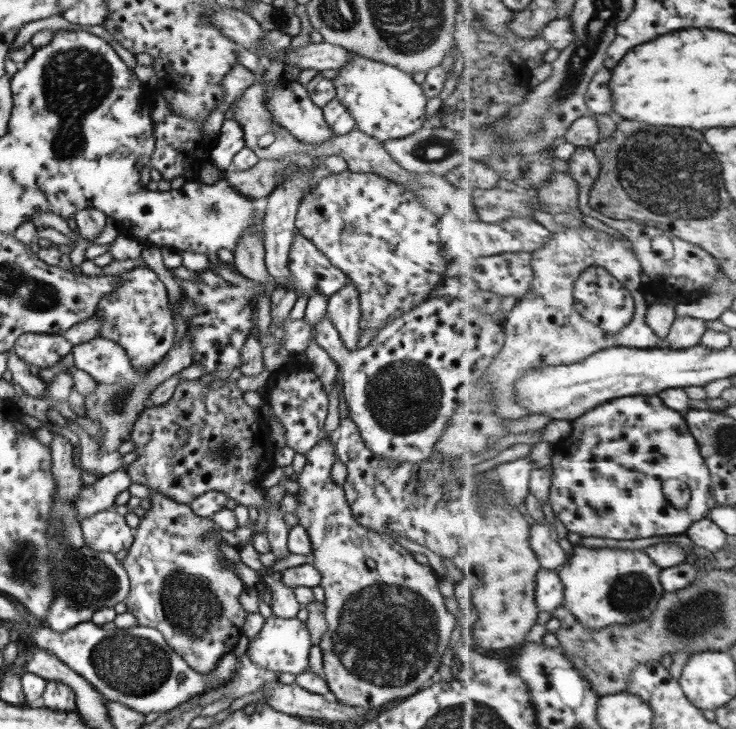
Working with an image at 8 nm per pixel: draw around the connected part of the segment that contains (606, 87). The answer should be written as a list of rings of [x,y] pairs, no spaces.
[[[606,66],[601,68],[593,78],[587,94],[587,101],[592,113],[616,115],[610,80],[612,80],[612,70]]]

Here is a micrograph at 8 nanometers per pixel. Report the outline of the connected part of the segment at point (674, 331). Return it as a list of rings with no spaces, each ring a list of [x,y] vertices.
[[[678,317],[669,334],[672,349],[688,349],[702,345],[708,330],[707,320],[693,317]]]

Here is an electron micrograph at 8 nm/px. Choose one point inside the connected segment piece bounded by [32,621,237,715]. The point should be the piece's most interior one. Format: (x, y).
(136, 666)

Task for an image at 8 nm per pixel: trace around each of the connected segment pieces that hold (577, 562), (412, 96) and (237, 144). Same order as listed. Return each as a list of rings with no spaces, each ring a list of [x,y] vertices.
[[[581,544],[573,546],[574,554],[558,570],[558,577],[564,581],[567,589],[566,607],[570,608],[588,628],[602,628],[642,622],[654,616],[660,602],[666,595],[662,582],[663,570],[650,553],[645,550],[622,550],[622,548],[588,548]]]
[[[355,53],[337,72],[337,76],[332,79],[333,87],[336,89],[335,98],[348,109],[348,113],[356,121],[357,128],[362,132],[368,133],[368,136],[373,136],[380,142],[384,142],[404,138],[426,126],[425,112],[428,98],[424,95],[420,85],[412,79],[411,73],[404,72],[402,69],[389,64],[364,58]]]
[[[225,120],[219,133],[217,145],[211,150],[212,162],[222,170],[231,165],[234,155],[245,147],[245,138],[242,127],[236,120]]]

